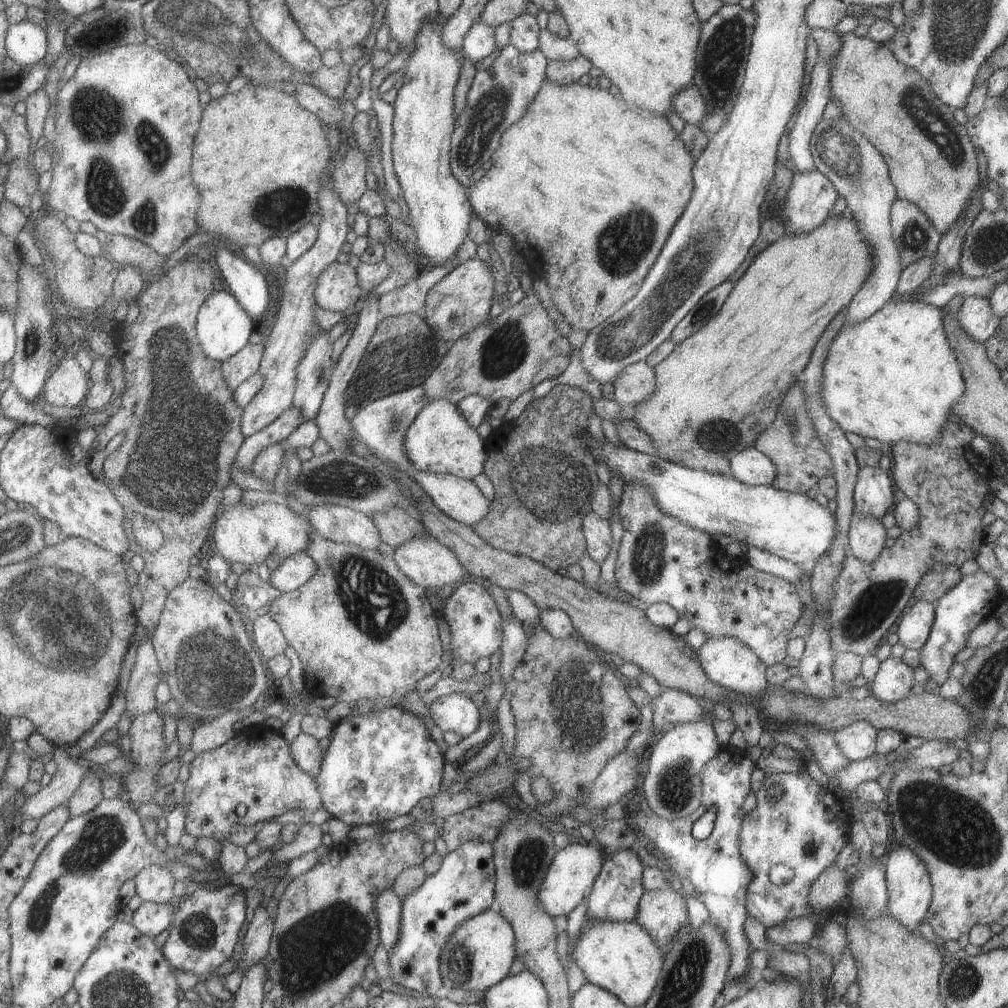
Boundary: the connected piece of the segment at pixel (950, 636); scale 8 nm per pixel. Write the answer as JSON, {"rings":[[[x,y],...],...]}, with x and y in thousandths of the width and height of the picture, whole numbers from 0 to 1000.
{"rings":[[[971,564],[965,571],[954,571],[951,578],[928,598],[927,619],[919,639],[912,646],[915,661],[921,665],[922,673],[932,683],[940,673],[942,662],[947,656],[946,651],[958,642],[960,631],[974,615],[983,612],[995,595],[995,583],[988,577],[988,573]]]}

